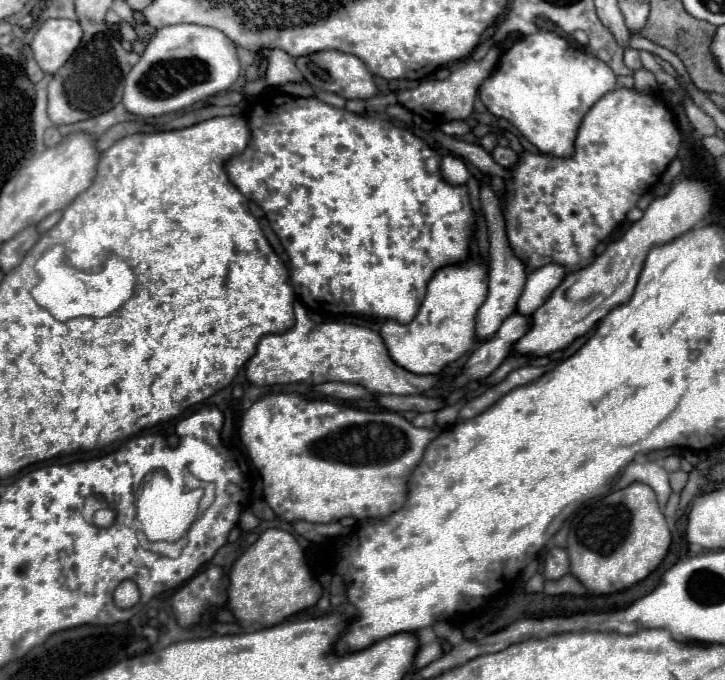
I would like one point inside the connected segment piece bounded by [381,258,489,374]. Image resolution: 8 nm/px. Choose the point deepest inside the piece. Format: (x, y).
(444, 329)

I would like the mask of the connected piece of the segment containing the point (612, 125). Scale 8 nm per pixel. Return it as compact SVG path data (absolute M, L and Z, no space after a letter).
M615 88L607 92L585 114L577 134L575 154L571 158L525 152L519 158L521 162L511 168L513 178L507 180L505 220L513 252L531 270L557 262L563 264L567 272L573 272L591 264L595 258L595 246L609 238L627 220L627 212L635 208L645 188L659 180L669 162L677 156L679 146L679 126L659 94L645 94L635 88Z

